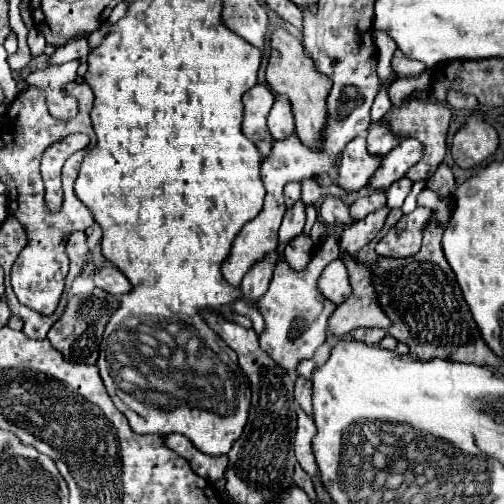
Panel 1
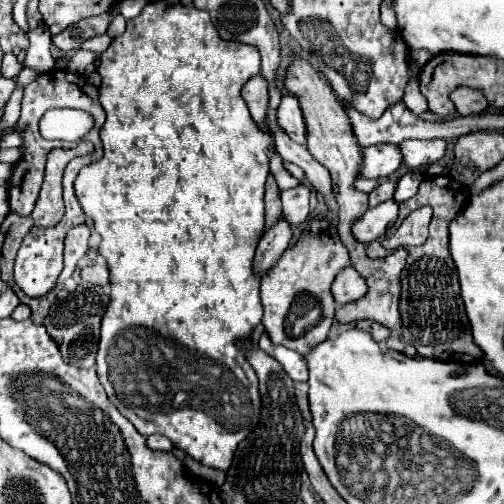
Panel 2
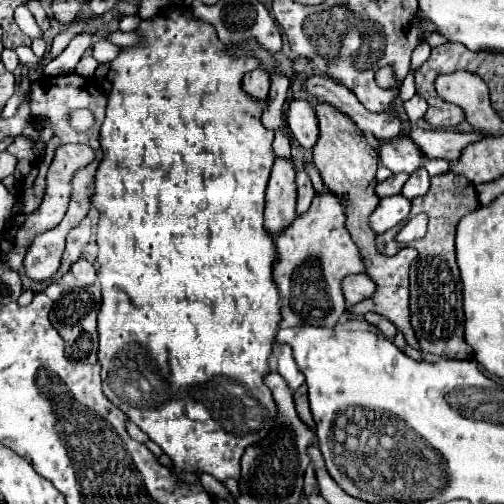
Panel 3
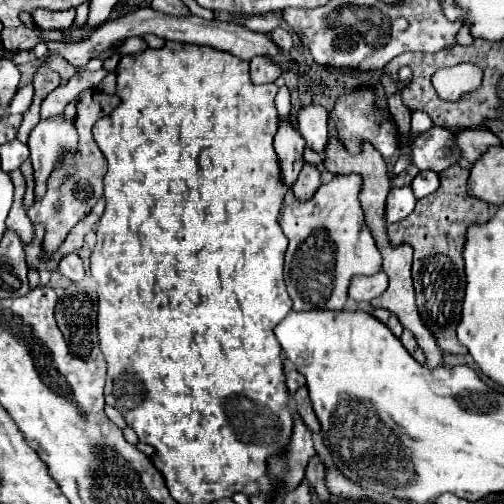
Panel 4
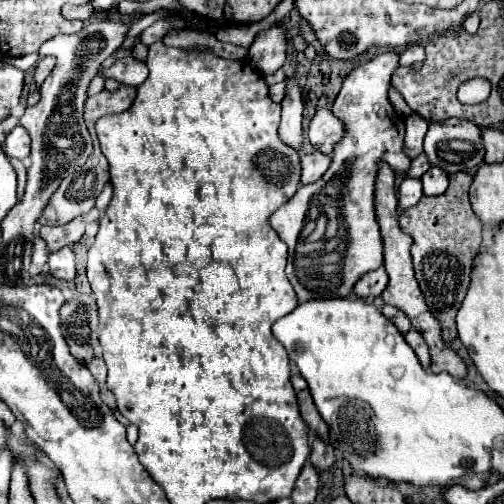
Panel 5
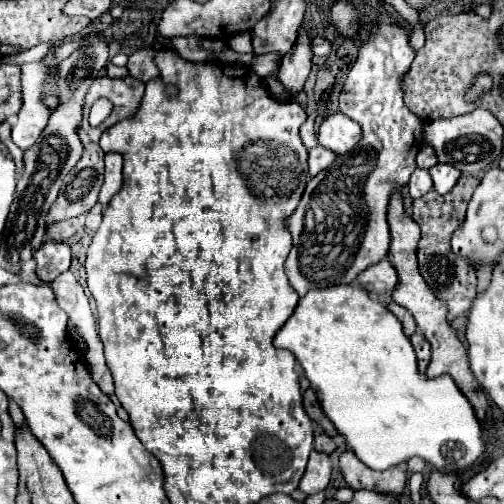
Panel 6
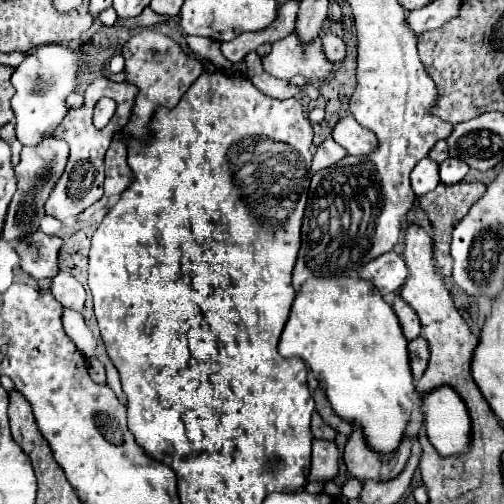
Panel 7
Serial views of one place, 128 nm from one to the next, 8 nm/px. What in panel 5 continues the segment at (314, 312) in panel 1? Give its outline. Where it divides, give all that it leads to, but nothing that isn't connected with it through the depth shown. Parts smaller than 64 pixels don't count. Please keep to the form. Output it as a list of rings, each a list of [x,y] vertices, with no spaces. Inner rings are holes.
[[[384,52],[370,60],[368,64],[354,68],[344,84],[340,94],[334,100],[332,114],[344,122],[344,136],[336,144],[332,152],[332,164],[326,174],[308,186],[298,188],[298,192],[272,214],[272,228],[280,234],[280,238],[288,244],[288,266],[286,276],[298,296],[298,302],[308,302],[312,298],[346,298],[354,284],[370,270],[378,270],[382,266],[382,238],[380,228],[374,216],[374,178],[378,170],[378,162],[388,162],[394,170],[406,172],[410,166],[408,156],[402,152],[404,142],[404,122],[392,110],[388,102],[388,86],[390,76],[398,68],[398,54]],[[394,112],[394,114],[392,114]],[[334,180],[342,180],[334,184]],[[332,184],[334,196],[334,228],[332,236],[326,236],[324,242],[302,244],[300,234],[308,220],[310,202],[314,196]],[[328,252],[332,256],[340,256],[340,260],[328,260]]]

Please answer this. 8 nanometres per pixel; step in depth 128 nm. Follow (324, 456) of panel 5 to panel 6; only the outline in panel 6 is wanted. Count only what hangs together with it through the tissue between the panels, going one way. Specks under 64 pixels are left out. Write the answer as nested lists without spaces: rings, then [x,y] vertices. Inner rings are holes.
[[[314,426],[314,450],[318,452],[326,452],[326,454],[332,454],[336,450],[336,444],[332,442],[330,436],[326,436],[322,432],[320,426]]]

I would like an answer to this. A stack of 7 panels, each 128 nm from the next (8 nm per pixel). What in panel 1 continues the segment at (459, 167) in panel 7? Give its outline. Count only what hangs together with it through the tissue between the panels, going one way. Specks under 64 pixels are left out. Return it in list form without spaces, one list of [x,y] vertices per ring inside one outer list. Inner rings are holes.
[[[400,178],[396,180],[388,190],[386,190],[386,198],[388,198],[388,208],[402,208],[404,198],[408,196],[412,188],[412,182],[408,178]]]

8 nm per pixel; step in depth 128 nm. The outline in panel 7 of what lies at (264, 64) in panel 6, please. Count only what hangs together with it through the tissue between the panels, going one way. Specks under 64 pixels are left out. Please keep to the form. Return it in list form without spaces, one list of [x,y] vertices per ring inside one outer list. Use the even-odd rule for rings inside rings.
[[[290,34],[272,44],[272,52],[262,58],[262,66],[274,78],[290,80],[296,74],[306,76],[308,82],[324,80],[332,72],[332,62],[324,58],[320,36],[310,44],[302,46],[296,34]]]

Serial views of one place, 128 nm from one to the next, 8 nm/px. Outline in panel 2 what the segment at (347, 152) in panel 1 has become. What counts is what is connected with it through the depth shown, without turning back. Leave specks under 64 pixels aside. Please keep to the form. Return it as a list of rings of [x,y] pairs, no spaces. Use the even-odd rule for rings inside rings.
[[[392,144],[368,146],[362,150],[364,160],[360,166],[360,178],[382,178],[396,172],[402,164],[400,148]]]

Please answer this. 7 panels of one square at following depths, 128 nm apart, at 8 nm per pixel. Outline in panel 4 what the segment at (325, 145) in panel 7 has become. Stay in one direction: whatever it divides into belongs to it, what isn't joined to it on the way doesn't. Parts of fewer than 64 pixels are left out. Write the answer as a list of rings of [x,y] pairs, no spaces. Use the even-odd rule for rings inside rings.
[[[304,164],[298,180],[294,182],[292,192],[294,192],[296,200],[310,200],[318,186],[320,186],[320,172],[314,166]]]

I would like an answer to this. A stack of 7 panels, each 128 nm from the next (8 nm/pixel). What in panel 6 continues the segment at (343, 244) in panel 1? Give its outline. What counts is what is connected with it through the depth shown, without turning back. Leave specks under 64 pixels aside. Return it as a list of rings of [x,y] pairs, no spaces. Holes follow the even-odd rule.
[[[416,168],[412,172],[412,176],[410,176],[410,182],[408,182],[408,194],[412,198],[420,198],[420,196],[424,196],[430,190],[432,190],[432,178],[430,178],[428,170]]]

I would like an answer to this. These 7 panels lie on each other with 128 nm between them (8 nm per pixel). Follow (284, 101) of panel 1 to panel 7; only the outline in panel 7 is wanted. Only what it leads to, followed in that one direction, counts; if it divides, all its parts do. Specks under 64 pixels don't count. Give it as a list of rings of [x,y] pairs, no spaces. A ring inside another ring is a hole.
[[[344,116],[336,122],[332,130],[332,138],[342,148],[346,148],[348,154],[354,154],[354,156],[368,154],[376,148],[376,136],[368,128],[360,126],[352,116]]]

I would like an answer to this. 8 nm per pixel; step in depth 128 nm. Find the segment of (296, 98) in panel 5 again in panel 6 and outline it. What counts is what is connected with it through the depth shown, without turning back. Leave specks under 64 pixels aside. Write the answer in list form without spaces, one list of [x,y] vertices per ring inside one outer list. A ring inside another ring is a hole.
[[[300,28],[298,32],[298,40],[292,46],[292,50],[282,58],[280,64],[280,74],[278,80],[280,84],[286,88],[288,92],[288,100],[296,102],[296,96],[302,92],[304,82],[308,80],[310,74],[310,66],[312,66],[312,50],[310,50],[310,38],[306,34],[306,30]]]

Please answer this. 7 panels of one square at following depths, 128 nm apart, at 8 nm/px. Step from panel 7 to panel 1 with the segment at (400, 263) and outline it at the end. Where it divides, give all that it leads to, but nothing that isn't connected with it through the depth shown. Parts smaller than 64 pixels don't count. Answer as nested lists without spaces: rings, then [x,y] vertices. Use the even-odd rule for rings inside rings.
[[[334,260],[332,264],[328,264],[318,280],[318,288],[322,292],[324,298],[332,300],[334,304],[342,304],[348,294],[352,292],[350,290],[350,284],[348,284],[348,272],[346,272],[346,266],[342,260]]]

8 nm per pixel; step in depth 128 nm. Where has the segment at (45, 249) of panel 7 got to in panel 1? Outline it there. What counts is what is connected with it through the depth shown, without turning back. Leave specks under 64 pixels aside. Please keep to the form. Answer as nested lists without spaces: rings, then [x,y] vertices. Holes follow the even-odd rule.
[[[106,266],[102,268],[96,276],[94,276],[94,282],[98,288],[104,288],[106,292],[114,294],[114,296],[122,296],[122,294],[128,294],[130,292],[130,282],[128,278],[116,268],[116,266]]]

